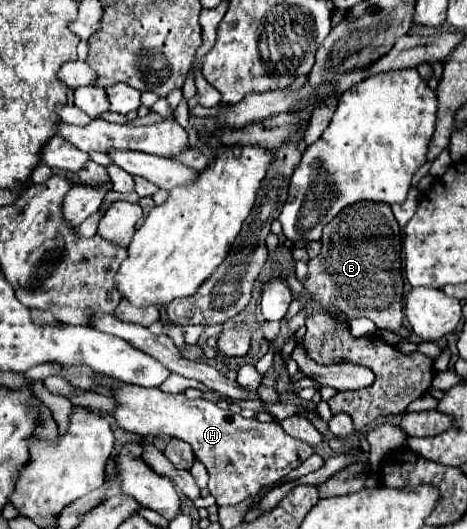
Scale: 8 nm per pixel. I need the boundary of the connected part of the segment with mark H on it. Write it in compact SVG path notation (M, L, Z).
M135 385L111 387L111 393L117 407L109 415L121 429L143 437L177 437L191 445L195 459L199 459L209 473L209 493L219 507L237 505L257 495L263 487L289 475L313 453L311 445L287 435L277 421L261 423L257 419L243 419L229 409L219 409L207 399L187 399L183 393L169 395L157 387L145 389Z

